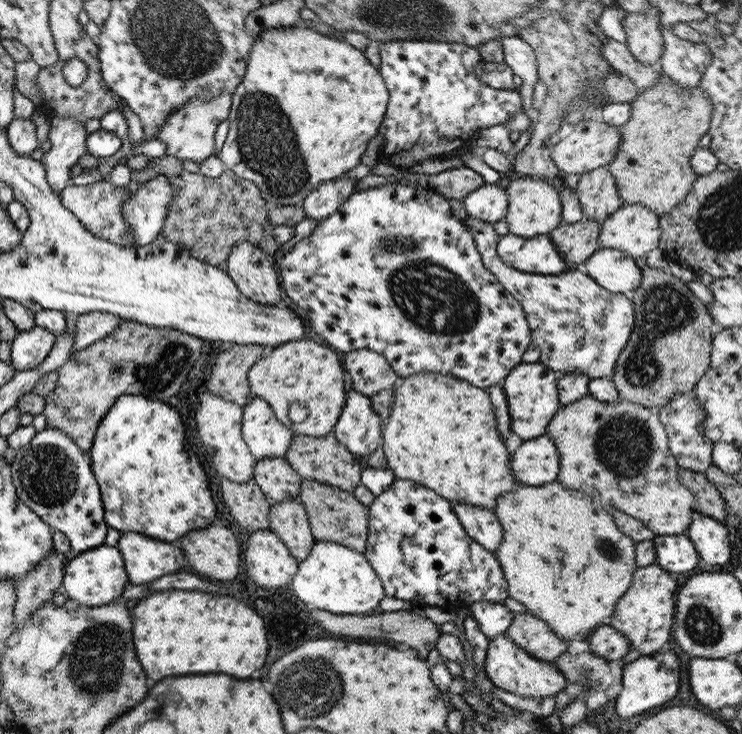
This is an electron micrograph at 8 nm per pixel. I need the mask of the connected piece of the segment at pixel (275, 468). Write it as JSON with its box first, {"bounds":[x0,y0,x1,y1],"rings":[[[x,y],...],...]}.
{"bounds":[252,458,300,502],"rings":[[[264,458],[253,465],[252,481],[266,494],[270,502],[297,499],[300,477],[285,458]]]}

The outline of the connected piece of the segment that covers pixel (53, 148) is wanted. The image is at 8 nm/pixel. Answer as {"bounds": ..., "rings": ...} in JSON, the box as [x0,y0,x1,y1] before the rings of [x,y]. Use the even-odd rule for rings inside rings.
{"bounds":[44,117,87,193],"rings":[[[53,117],[50,119],[47,138],[51,144],[45,152],[44,171],[47,184],[53,191],[60,193],[69,177],[71,166],[77,164],[80,156],[87,154],[86,132],[82,122],[69,117]]]}

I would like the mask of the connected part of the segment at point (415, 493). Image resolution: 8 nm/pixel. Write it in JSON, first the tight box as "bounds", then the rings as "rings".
{"bounds":[364,479,508,612],"rings":[[[395,479],[387,490],[374,497],[367,507],[368,527],[364,557],[381,581],[384,596],[399,600],[417,600],[426,606],[439,606],[445,612],[456,612],[471,603],[493,601],[503,604],[508,584],[494,553],[485,550],[464,531],[451,510],[452,503],[430,488],[413,481]]]}

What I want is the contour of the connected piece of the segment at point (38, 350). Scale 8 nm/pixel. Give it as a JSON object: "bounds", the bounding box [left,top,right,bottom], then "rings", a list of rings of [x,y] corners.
{"bounds":[10,325,55,371],"rings":[[[35,325],[34,328],[19,332],[10,343],[11,366],[15,371],[35,368],[47,356],[49,349],[55,343],[55,334]]]}

